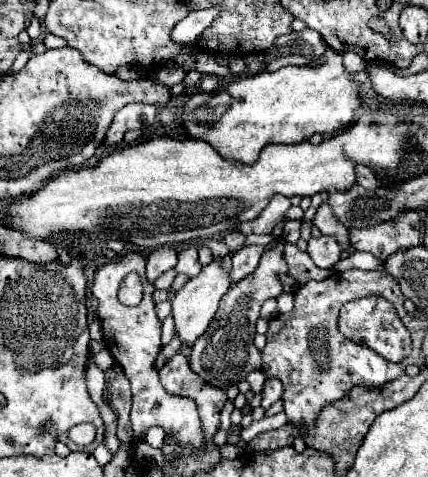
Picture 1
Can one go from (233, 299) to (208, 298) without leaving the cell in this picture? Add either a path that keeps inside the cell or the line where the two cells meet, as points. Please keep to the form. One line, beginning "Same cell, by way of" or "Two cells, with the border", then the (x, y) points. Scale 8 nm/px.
Two cells, with the border (188, 351), (198, 341), (198, 338), (201, 338), (206, 333), (208, 326), (212, 323), (218, 311), (221, 299), (232, 285)

